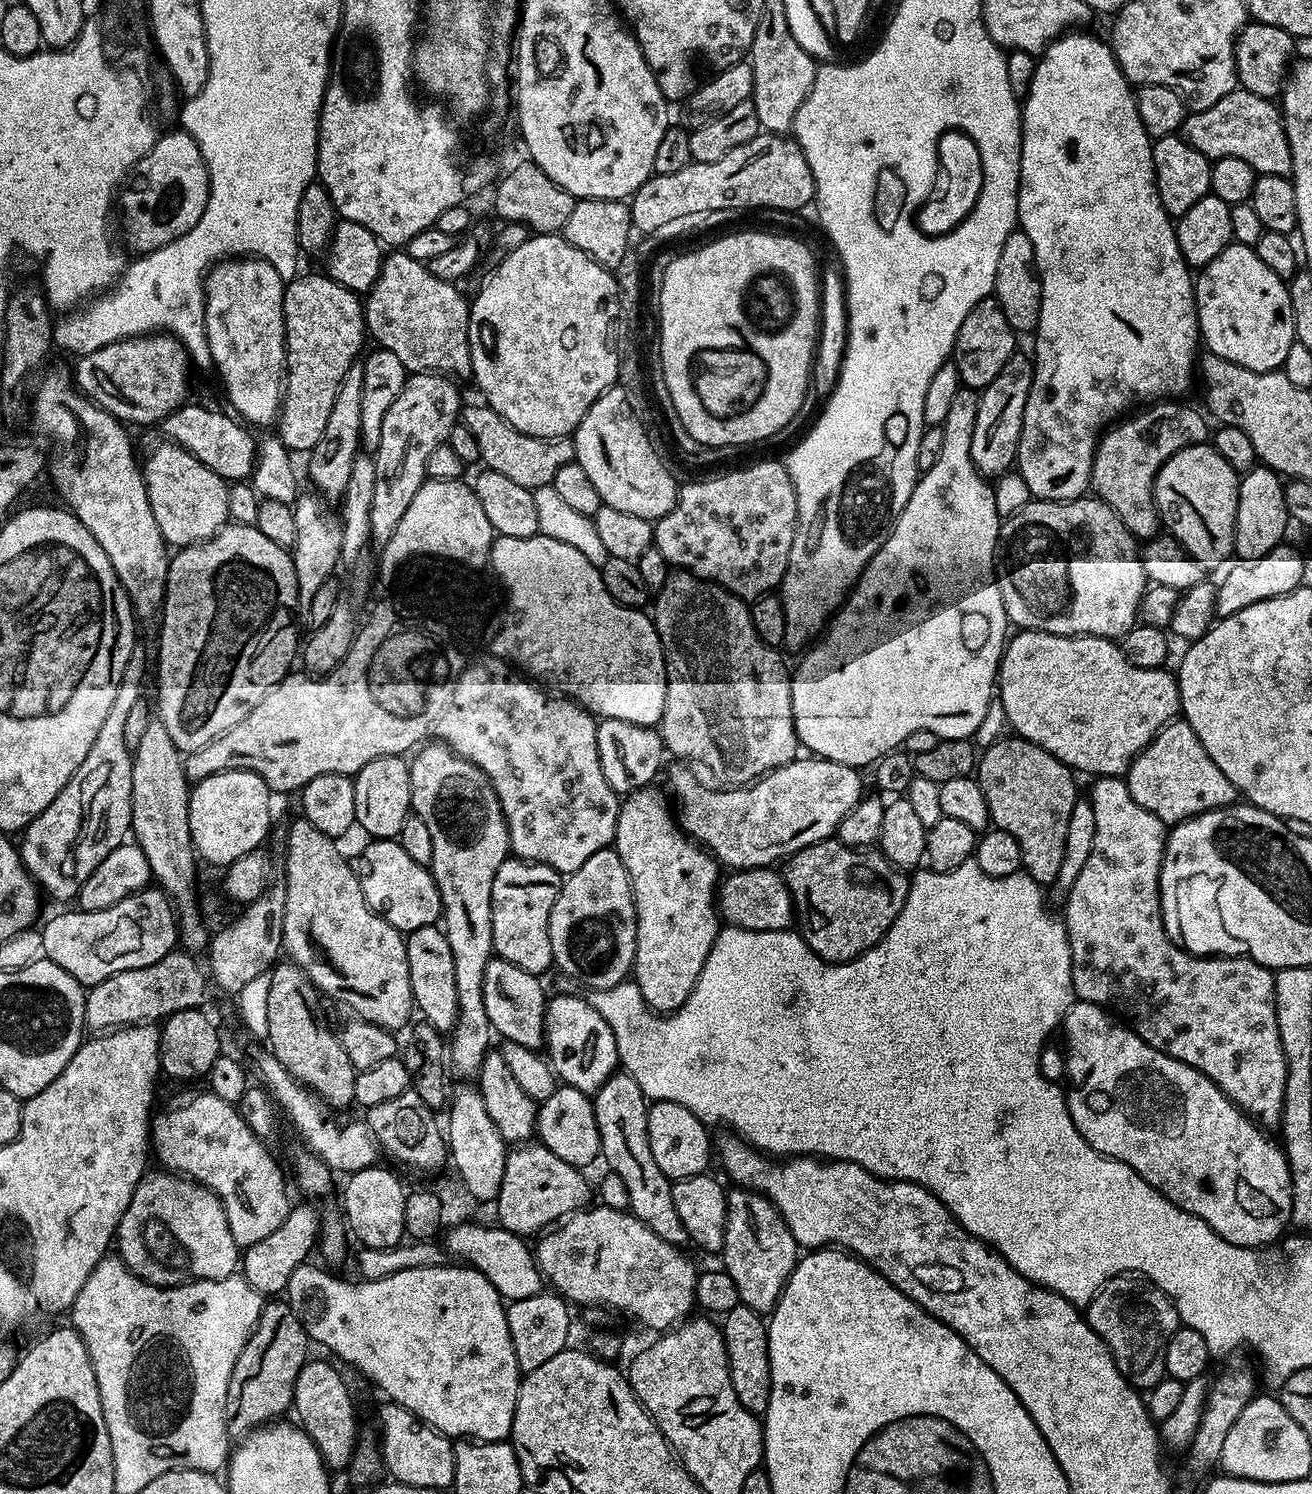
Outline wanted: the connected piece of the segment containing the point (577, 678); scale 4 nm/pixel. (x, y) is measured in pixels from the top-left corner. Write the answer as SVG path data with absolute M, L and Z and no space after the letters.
M539 534L530 538L497 535L492 542L490 567L506 589L506 616L508 612L504 629L502 624L491 637L493 657L511 662L529 677L538 678L541 685L567 694L600 720L659 725L668 687L662 642L651 615L643 616L641 609L614 602L604 588L599 567L586 562L574 546L566 546L566 542L554 538Z

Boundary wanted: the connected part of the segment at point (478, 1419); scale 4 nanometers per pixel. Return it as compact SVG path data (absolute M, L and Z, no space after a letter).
M313 1262L299 1264L290 1274L290 1281L284 1291L286 1303L292 1308L292 1312L301 1322L301 1326L308 1333L309 1341L321 1344L329 1348L340 1360L345 1360L352 1368L357 1368L368 1380L373 1380L382 1391L388 1395L387 1399L393 1404L401 1404L406 1410L413 1412L417 1418L429 1424L431 1428L441 1432L449 1438L475 1438L481 1440L507 1441L512 1435L512 1423L514 1422L514 1410L516 1399L520 1389L522 1373L518 1362L514 1358L514 1346L510 1342L508 1333L508 1313L505 1301L500 1291L487 1280L484 1275L471 1266L456 1266L460 1268L448 1268L441 1266L434 1268L406 1269L390 1274L380 1280L361 1279L358 1284L352 1280L339 1280L327 1272L327 1267L319 1268Z

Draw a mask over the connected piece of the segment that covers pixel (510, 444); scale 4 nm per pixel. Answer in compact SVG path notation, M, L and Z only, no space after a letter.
M487 403L472 404L463 409L462 422L470 434L474 434L474 442L478 442L480 458L485 469L503 474L518 482L518 486L530 489L546 488L551 485L554 474L562 470L562 466L573 463L576 459L576 446L572 436L559 436L553 440L534 438L530 434L522 434L510 426Z

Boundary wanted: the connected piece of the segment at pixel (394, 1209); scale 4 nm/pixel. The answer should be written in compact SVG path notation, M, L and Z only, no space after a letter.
M373 1166L360 1172L351 1173L347 1177L348 1185L344 1188L343 1219L365 1248L395 1248L405 1239L404 1211L406 1210L406 1188L400 1185L400 1180L388 1168Z

